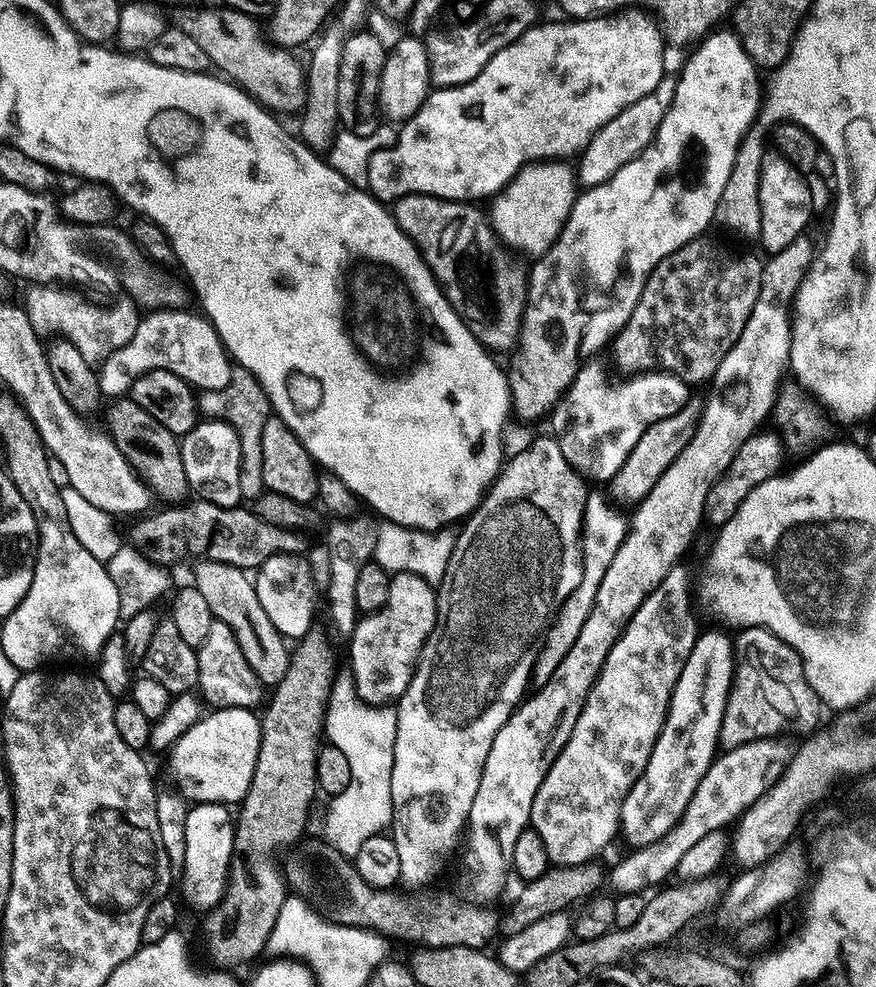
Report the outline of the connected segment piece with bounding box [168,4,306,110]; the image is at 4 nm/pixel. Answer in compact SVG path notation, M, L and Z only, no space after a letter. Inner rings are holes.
M189 5L174 6L169 9L169 25L181 31L185 31L202 50L206 51L209 63L216 67L225 77L244 89L253 99L267 108L281 106L286 110L289 107L294 110L303 106L306 98L305 73L303 65L291 55L291 51L267 42L263 31L255 22L256 18L247 12L238 11L235 8L221 6L221 8L190 8Z

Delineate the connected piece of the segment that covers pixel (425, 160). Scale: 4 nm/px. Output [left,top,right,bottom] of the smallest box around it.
[368,10,666,202]

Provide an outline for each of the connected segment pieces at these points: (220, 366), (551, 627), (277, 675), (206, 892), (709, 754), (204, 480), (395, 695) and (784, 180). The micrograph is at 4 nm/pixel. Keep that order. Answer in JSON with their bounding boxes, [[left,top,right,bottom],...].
[[99,308,234,397],[532,491,628,688],[193,558,291,688],[178,803,234,914],[620,631,734,849],[179,419,242,508],[349,573,437,705],[758,150,814,254]]

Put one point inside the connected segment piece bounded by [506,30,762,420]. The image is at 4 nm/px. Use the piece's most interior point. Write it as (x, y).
(581, 292)

